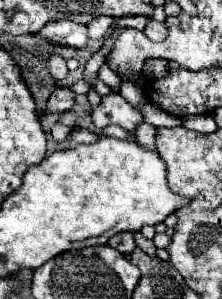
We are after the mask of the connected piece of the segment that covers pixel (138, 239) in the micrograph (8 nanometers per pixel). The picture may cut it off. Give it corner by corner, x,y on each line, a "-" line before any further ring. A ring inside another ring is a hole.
136,232
134,234
134,242
136,242
136,246
140,248
140,250
144,250
146,254
150,254
150,256
156,256
154,252
156,252
156,246
154,246
154,242
152,240
148,240
148,238
144,238
140,232

